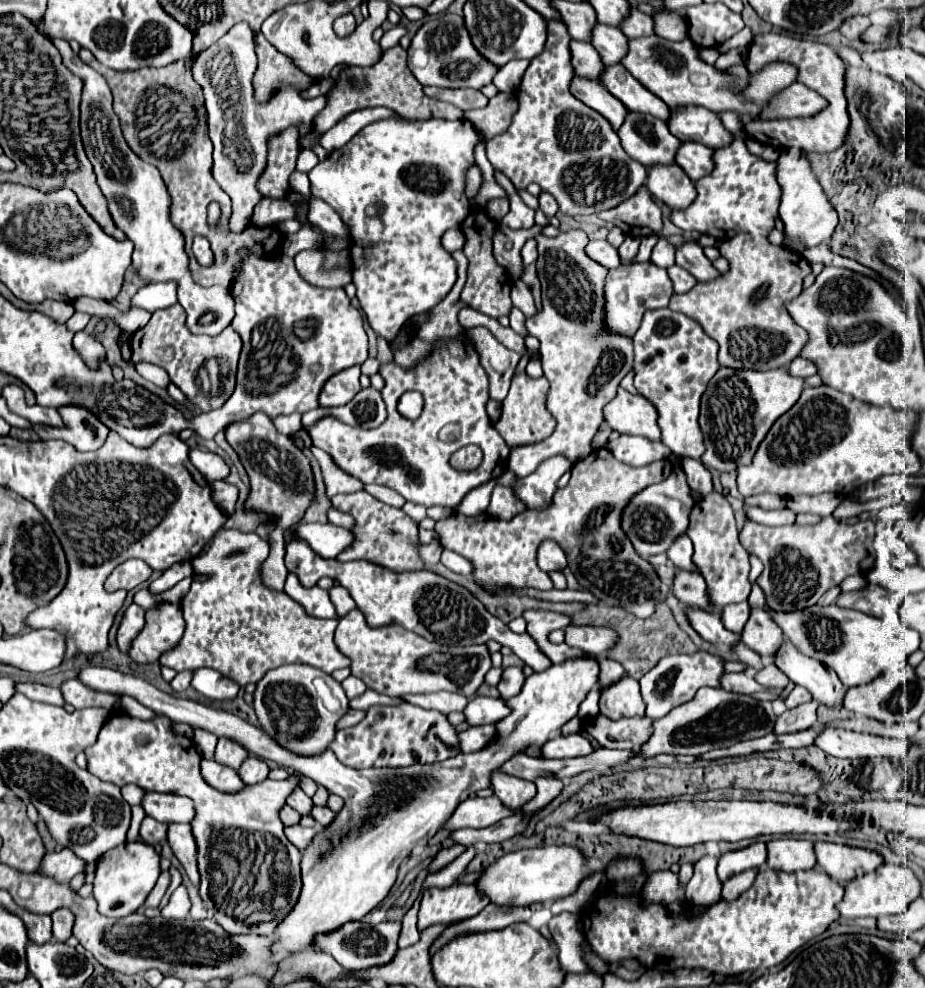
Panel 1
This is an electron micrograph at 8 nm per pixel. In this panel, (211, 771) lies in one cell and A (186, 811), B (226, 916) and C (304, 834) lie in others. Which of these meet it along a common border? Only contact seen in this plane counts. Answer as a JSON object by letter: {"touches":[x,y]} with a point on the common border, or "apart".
{"A":"apart","B":{"touches":[213,786]},"C":"apart"}

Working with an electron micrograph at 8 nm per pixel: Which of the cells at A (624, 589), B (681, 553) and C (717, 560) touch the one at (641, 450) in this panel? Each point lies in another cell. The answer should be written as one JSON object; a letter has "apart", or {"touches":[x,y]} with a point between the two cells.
{"A":{"touches":[628,463]},"B":"apart","C":"apart"}

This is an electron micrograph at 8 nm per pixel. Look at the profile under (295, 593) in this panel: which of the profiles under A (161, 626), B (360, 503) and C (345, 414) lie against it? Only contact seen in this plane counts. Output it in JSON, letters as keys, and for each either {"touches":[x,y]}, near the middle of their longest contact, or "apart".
{"A":"apart","B":"apart","C":"apart"}

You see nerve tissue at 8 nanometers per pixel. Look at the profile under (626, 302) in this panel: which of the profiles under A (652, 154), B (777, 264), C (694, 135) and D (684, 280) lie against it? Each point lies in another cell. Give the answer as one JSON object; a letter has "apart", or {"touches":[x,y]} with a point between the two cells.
{"A":"apart","B":{"touches":[669,299]},"C":"apart","D":{"touches":[671,281]}}

